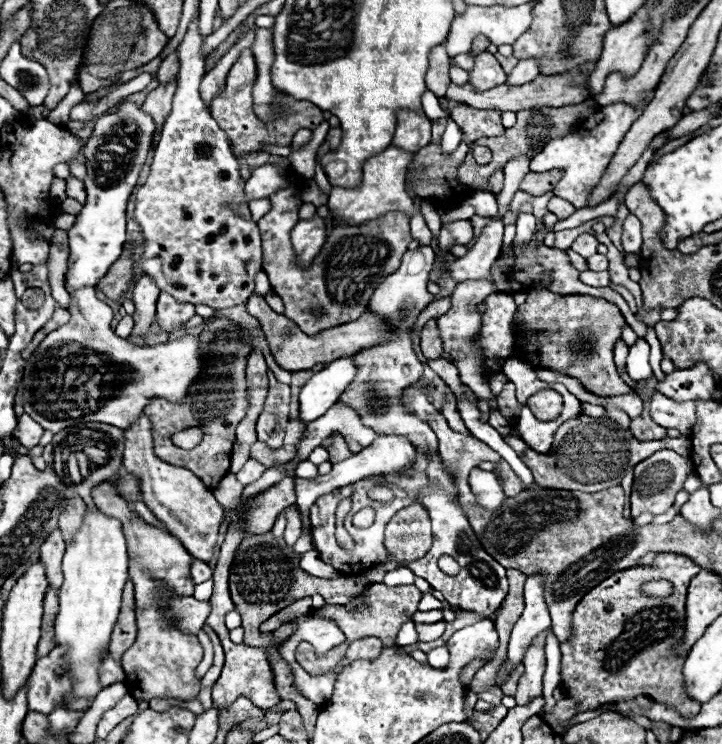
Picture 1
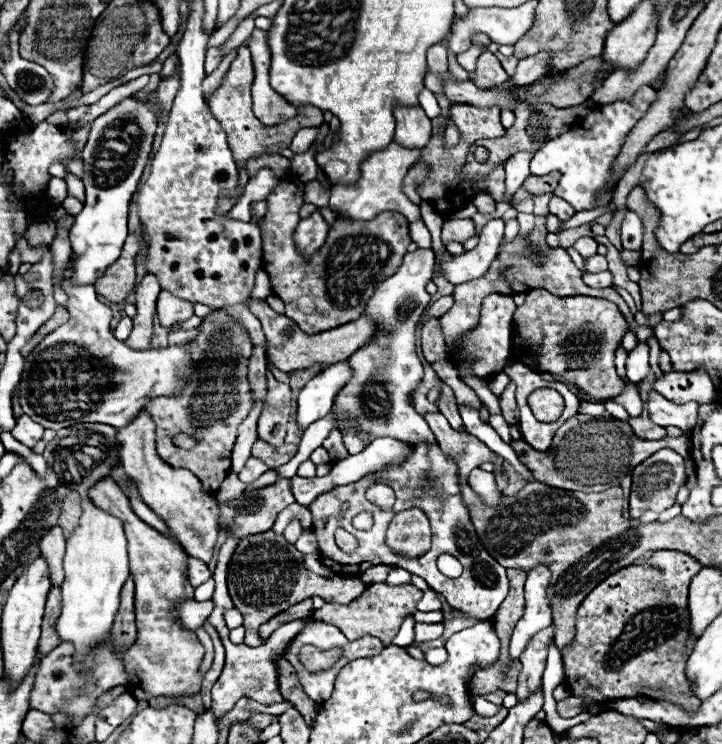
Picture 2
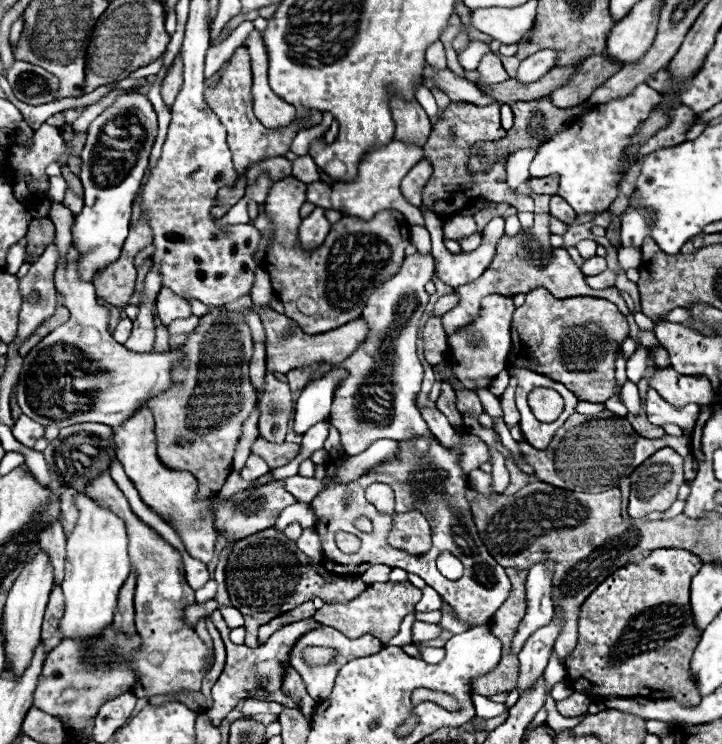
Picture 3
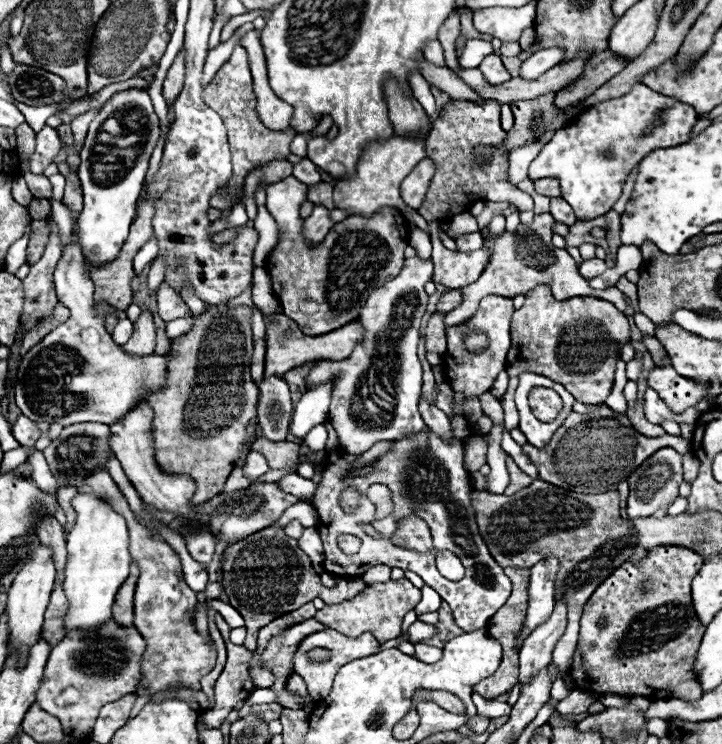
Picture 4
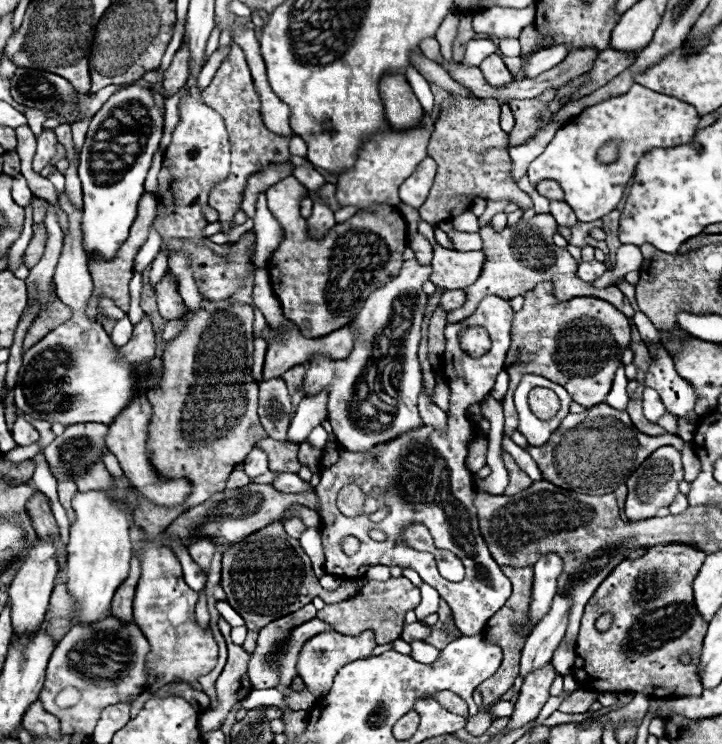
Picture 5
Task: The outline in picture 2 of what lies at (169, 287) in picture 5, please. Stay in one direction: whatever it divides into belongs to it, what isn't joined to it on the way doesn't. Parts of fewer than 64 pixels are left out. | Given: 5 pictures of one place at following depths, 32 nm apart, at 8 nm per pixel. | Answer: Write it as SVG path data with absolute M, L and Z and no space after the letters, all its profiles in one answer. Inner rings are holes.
M168 290L160 292L160 296L158 296L158 308L156 310L158 310L160 324L164 328L170 328L178 320L188 320L194 314L190 302L180 300L178 296L170 294Z

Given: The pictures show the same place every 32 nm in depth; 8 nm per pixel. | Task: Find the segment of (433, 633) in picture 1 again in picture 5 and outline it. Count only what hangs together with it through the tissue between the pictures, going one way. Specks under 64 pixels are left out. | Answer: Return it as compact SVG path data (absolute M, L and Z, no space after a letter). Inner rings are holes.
M412 622L412 624L406 624L404 626L404 632L402 632L402 640L406 642L414 642L414 640L424 640L430 636L430 626L422 626L420 622Z

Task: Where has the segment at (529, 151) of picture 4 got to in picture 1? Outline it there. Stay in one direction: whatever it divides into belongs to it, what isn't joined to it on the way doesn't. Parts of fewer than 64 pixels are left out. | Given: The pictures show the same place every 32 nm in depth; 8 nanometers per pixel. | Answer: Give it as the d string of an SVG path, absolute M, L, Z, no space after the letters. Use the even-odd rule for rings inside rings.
M520 154L520 156L512 158L512 160L504 166L506 178L504 178L504 188L502 188L500 196L498 196L498 204L500 204L500 206L508 206L508 204L512 202L512 196L514 196L514 192L518 190L522 178L530 172L530 170L528 170L528 162L530 162L528 156L526 156L526 154Z

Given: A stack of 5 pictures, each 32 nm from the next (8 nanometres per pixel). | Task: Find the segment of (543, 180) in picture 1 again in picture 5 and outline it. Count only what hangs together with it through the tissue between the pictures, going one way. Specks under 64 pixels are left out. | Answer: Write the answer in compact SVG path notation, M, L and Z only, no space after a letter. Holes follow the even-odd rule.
M544 180L544 182L540 182L536 190L538 190L540 196L548 198L550 202L552 202L552 200L564 200L564 192L562 192L562 188L560 188L556 182L552 182L552 180Z

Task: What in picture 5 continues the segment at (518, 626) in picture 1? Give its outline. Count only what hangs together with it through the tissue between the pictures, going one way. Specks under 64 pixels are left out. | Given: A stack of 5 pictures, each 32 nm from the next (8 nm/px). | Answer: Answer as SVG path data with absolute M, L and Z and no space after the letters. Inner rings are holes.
M550 552L546 556L542 556L536 564L534 564L534 584L532 584L532 604L530 604L530 624L536 624L540 622L540 618L548 612L550 604L552 604L552 596L556 594L556 582L558 582L558 576L562 574L564 570L564 562L560 560L558 554Z

